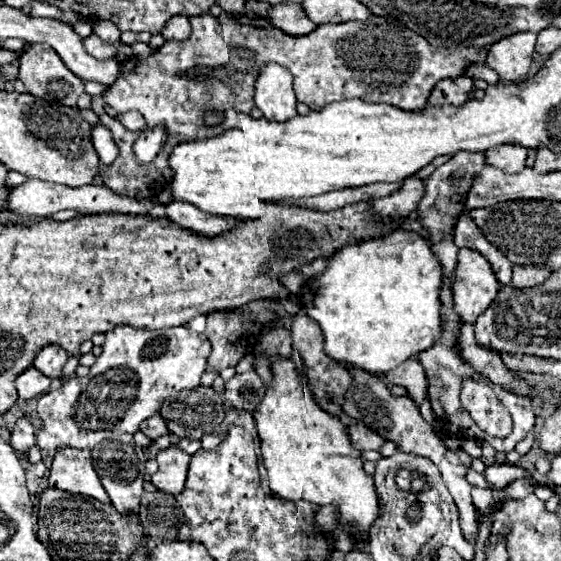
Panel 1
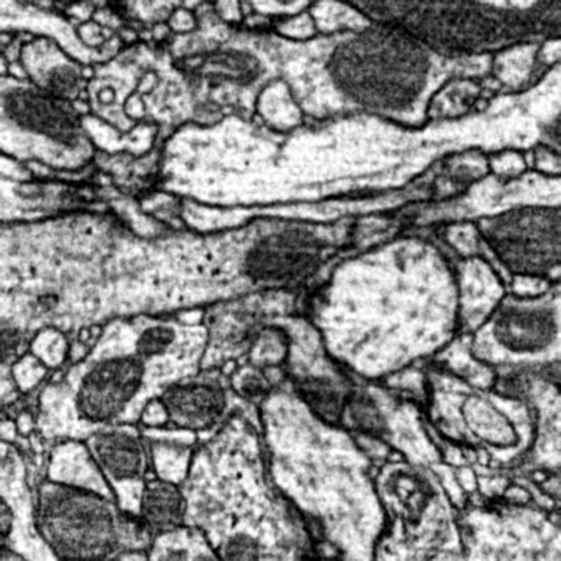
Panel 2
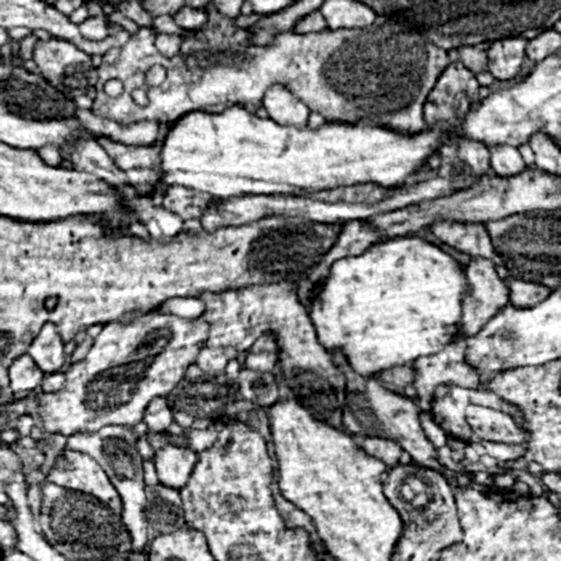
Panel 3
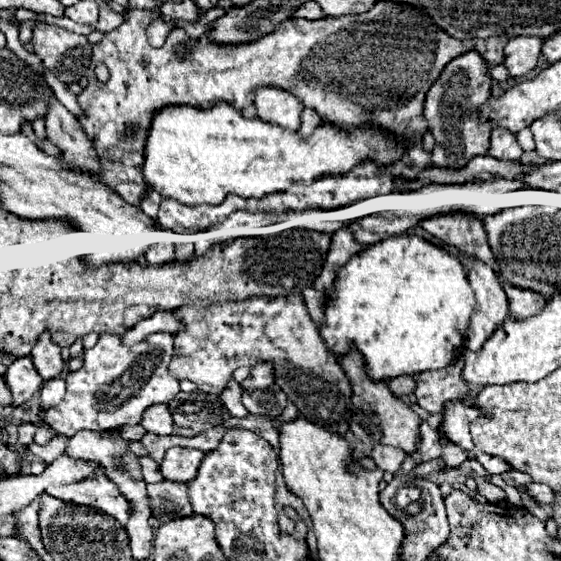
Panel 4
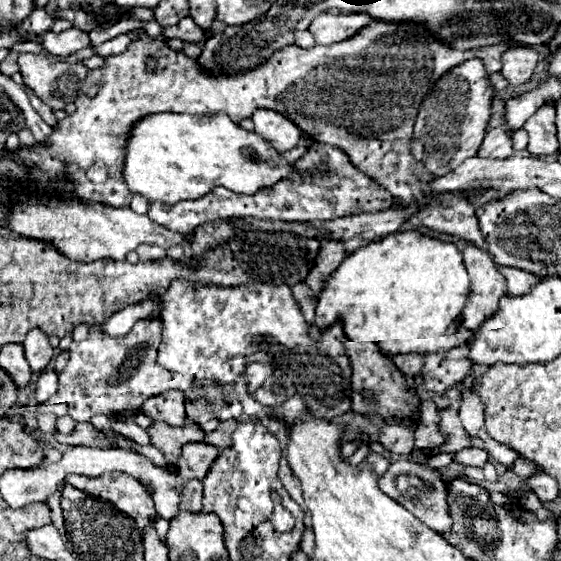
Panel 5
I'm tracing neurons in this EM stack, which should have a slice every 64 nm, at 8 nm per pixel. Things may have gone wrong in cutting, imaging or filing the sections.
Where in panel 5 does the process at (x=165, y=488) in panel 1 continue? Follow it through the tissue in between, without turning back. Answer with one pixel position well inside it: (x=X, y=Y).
(x=196, y=462)

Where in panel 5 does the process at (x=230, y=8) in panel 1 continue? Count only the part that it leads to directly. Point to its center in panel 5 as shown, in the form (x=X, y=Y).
(x=203, y=1)

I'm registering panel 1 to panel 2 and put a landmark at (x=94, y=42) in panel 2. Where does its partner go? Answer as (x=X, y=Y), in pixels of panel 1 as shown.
(x=95, y=51)

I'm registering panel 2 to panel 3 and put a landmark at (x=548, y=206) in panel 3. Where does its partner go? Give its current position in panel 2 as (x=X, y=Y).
(x=546, y=203)

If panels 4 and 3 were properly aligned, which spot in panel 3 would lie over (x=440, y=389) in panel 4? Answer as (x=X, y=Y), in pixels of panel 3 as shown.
(x=435, y=374)

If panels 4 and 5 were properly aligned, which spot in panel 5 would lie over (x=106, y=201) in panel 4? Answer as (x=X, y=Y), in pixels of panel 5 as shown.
(x=96, y=208)

